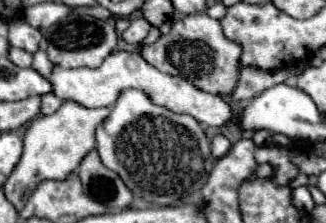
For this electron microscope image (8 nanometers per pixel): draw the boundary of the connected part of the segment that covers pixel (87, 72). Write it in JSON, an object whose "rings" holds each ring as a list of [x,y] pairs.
{"rings":[[[128,51],[110,53],[104,59],[104,63],[96,69],[92,69],[92,67],[80,67],[80,69],[54,67],[50,81],[54,85],[54,93],[60,99],[72,99],[72,101],[78,101],[80,105],[86,105],[86,107],[112,107],[118,101],[122,91],[142,89],[144,93],[150,95],[150,99],[156,105],[162,105],[174,113],[188,113],[198,123],[204,123],[208,127],[222,127],[222,125],[234,121],[232,107],[220,95],[202,91],[182,77],[172,77],[168,73],[158,71],[156,67],[146,63],[140,57],[140,53],[128,53]]]}

